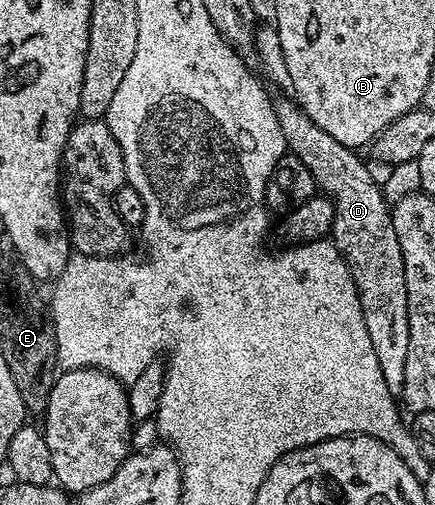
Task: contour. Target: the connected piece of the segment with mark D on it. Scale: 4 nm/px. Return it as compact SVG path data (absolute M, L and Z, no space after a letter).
M277 97L274 105L285 147L310 168L310 176L314 176L319 193L334 204L330 240L352 273L362 316L366 320L366 333L370 335L378 368L382 368L386 388L390 388L393 396L403 395L406 355L410 353L410 316L402 248L394 232L390 203L384 197L381 183L376 183L375 176L353 147L338 144L330 132L322 132L322 128L318 128L291 97Z

